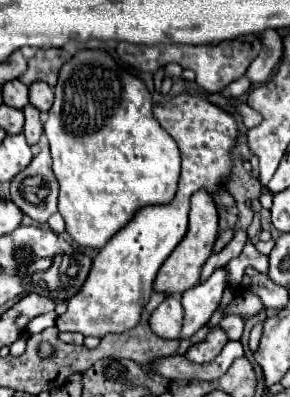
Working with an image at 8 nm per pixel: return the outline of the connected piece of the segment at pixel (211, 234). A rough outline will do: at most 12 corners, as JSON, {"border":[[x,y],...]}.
{"border":[[191,196],[189,230],[157,272],[153,290],[197,286],[219,216],[213,198]]}

